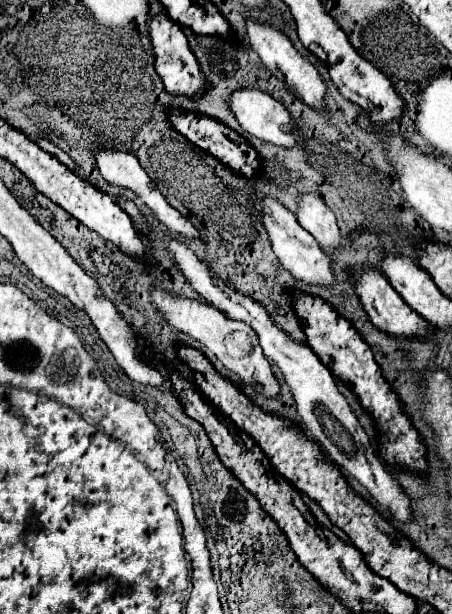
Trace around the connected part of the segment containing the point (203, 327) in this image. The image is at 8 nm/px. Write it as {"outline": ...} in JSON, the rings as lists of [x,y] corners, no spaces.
{"outline":[[[152,290],[152,302],[154,306],[166,316],[166,322],[170,326],[174,326],[180,332],[190,334],[194,340],[200,340],[208,350],[212,350],[212,354],[234,374],[238,374],[242,378],[242,382],[250,388],[254,388],[256,392],[268,396],[268,398],[278,398],[280,394],[280,382],[276,380],[272,366],[268,362],[268,358],[264,356],[260,344],[258,344],[258,336],[256,332],[242,320],[230,320],[224,312],[220,312],[218,308],[212,308],[208,304],[184,298],[184,296],[176,296],[176,294],[168,294],[166,290]]]}

